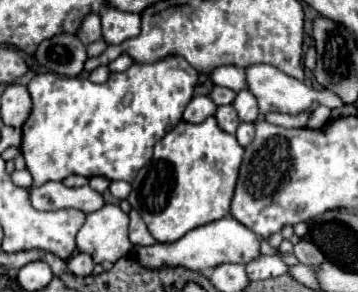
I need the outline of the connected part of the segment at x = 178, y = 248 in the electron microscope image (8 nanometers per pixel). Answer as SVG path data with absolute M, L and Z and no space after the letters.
M232 216L214 220L210 224L204 224L200 228L190 230L186 236L182 236L178 242L172 244L154 244L154 246L140 246L136 248L138 260L146 268L162 268L162 266L184 266L196 272L204 272L208 268L214 268L224 262L240 262L248 264L254 258L260 256L260 238L242 226L238 220Z

